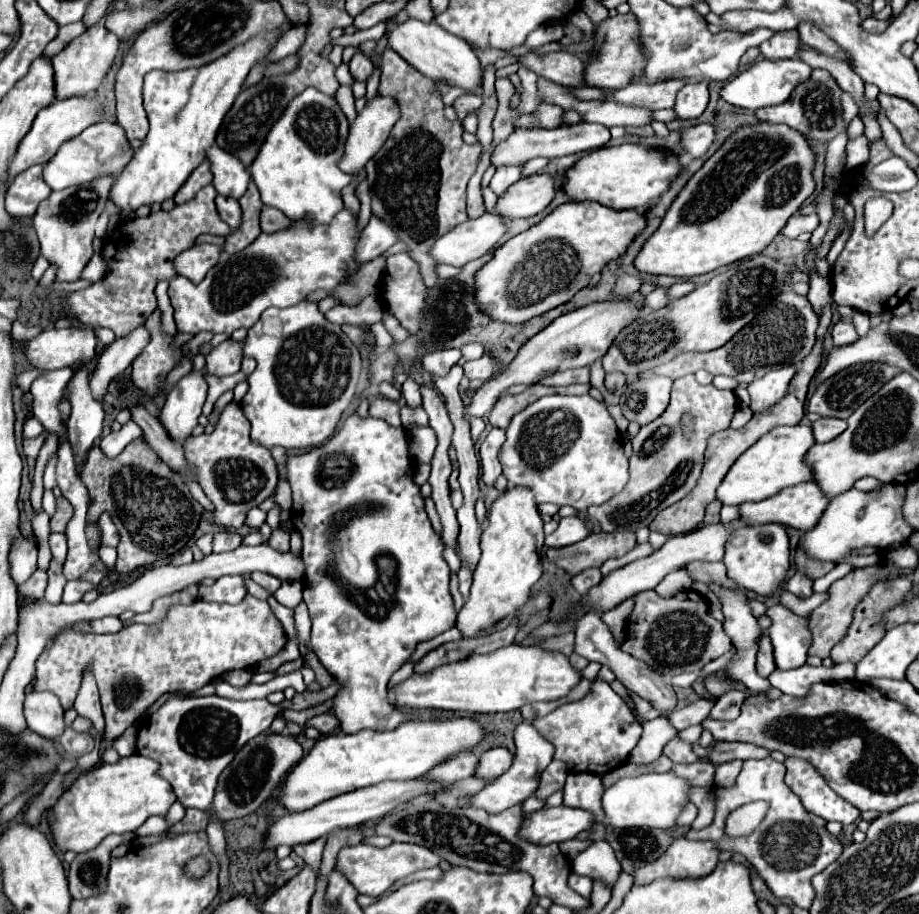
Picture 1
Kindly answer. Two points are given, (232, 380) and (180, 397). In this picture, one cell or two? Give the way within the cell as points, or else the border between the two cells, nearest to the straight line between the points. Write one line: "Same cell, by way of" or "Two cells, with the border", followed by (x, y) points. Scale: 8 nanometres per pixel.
Two cells, with the border (203, 415), (203, 406), (207, 397), (208, 390), (206, 380), (204, 379), (206, 371)

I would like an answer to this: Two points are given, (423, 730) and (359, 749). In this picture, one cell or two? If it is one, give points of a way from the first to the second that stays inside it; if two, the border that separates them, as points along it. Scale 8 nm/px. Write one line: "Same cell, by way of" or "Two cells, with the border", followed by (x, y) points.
Same cell, by way of (391, 749)

